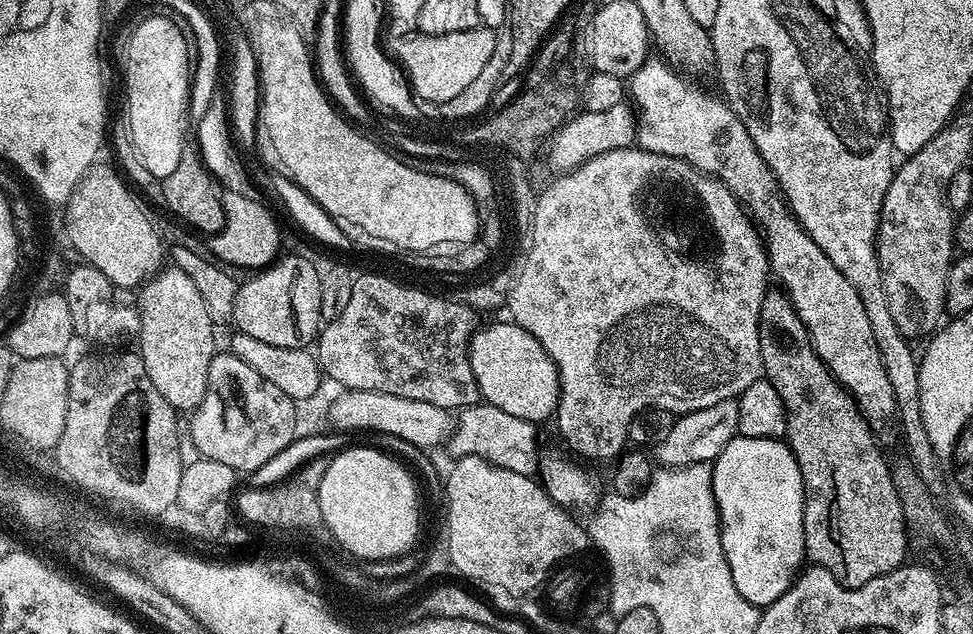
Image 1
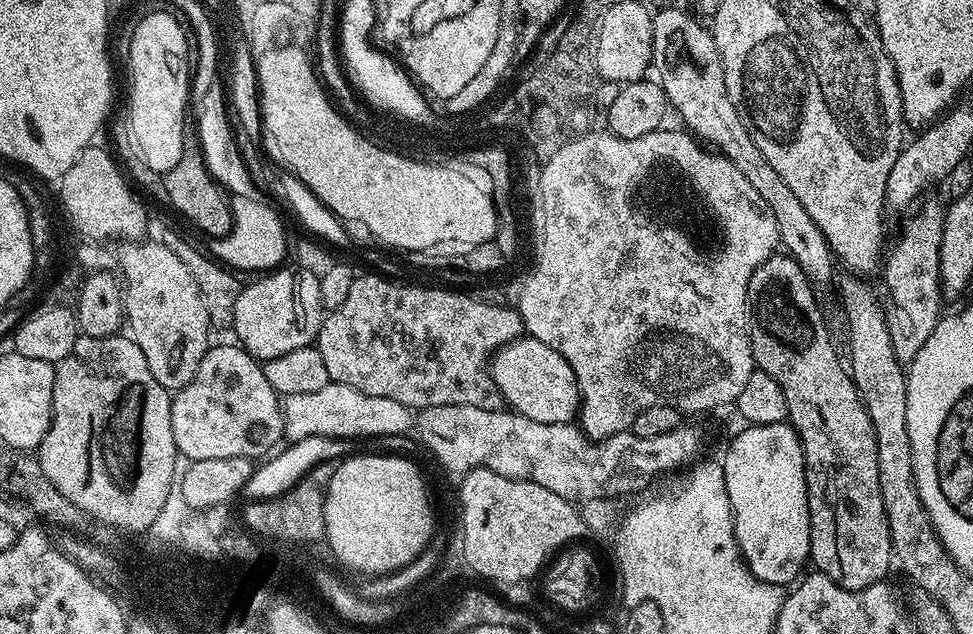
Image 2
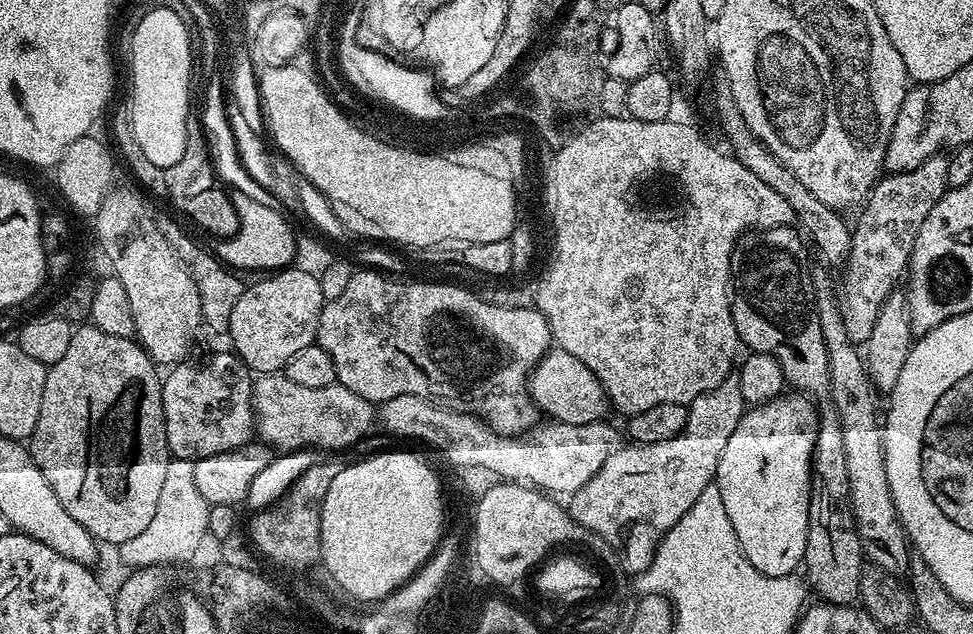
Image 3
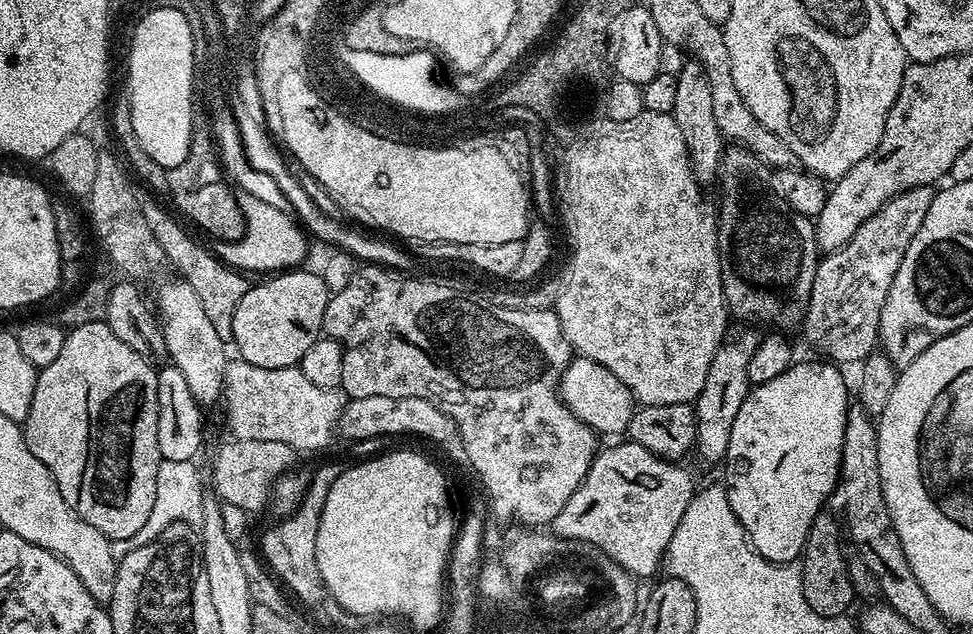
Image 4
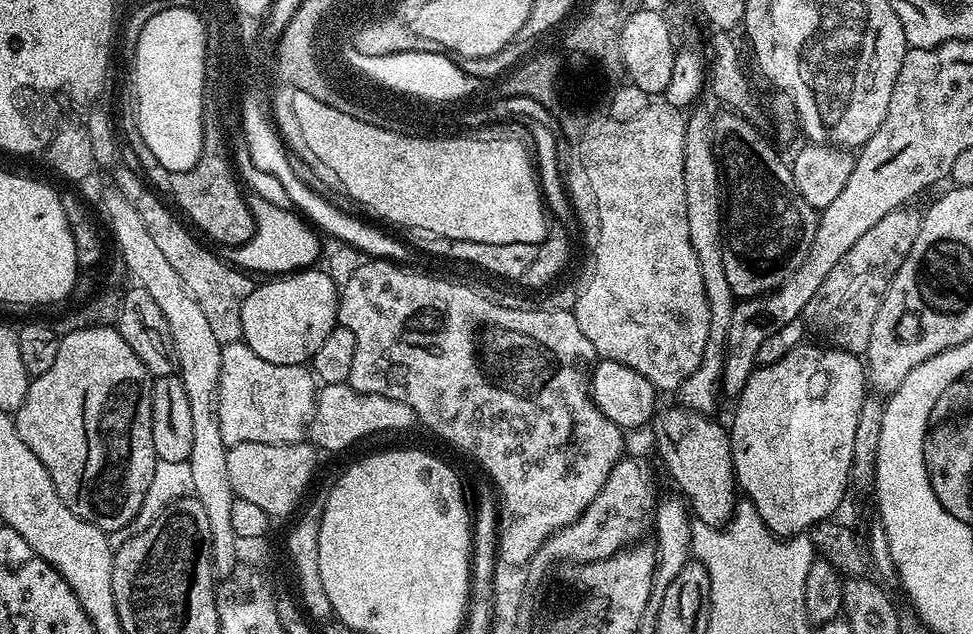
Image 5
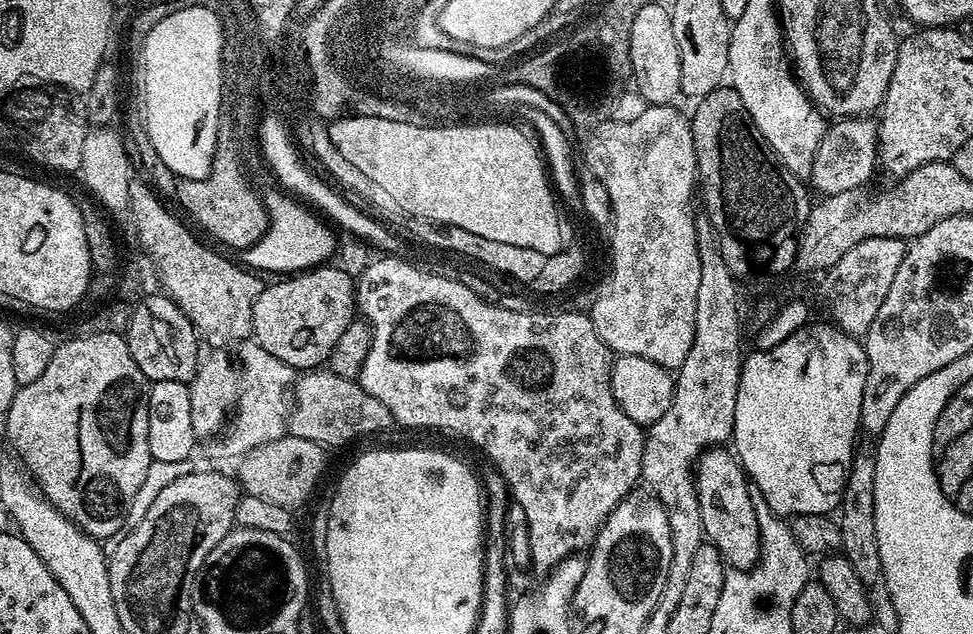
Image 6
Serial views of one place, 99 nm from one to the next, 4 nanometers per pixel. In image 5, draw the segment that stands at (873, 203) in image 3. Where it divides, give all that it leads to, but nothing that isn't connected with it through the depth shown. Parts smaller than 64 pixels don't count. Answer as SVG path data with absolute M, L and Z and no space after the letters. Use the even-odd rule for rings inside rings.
M916 206L895 208L886 214L886 218L870 226L870 230L866 230L866 234L862 234L862 238L858 238L842 258L838 258L838 266L826 274L826 282L822 282L814 298L806 302L802 323L811 335L813 332L817 336L813 336L817 341L841 348L844 352L867 353L878 306L882 306L882 298L894 274L898 274L902 262L906 262L914 238L918 238L922 212L912 207Z

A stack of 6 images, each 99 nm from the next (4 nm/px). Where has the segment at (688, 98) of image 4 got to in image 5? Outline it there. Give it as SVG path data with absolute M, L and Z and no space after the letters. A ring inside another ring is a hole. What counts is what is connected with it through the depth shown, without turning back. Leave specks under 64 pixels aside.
M699 108L689 111L686 116L682 183L686 186L686 226L690 229L690 246L694 246L694 254L698 258L698 270L702 270L702 286L706 290L706 302L710 308L710 328L702 362L698 362L698 370L694 370L694 374L680 384L678 397L683 407L712 414L716 408L716 395L722 392L720 375L724 369L726 330L730 330L730 314L734 314L738 297L730 290L726 266L722 266L724 198L720 195L720 171L712 145L713 117L708 116L706 109Z

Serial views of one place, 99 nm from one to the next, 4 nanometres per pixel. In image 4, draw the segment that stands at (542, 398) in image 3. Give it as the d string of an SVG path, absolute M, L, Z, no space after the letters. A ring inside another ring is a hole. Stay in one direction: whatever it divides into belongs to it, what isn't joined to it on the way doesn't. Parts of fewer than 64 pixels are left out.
M577 355L571 363L568 364L567 370L560 379L559 389L560 398L564 401L566 407L568 407L583 424L590 426L601 437L623 437L625 433L627 433L630 422L632 421L632 415L636 413L638 407L628 387L622 382L618 382L618 378L614 378L614 374L610 374L610 370L606 370L606 366L602 366L598 362L594 362L590 358L586 358L582 355Z

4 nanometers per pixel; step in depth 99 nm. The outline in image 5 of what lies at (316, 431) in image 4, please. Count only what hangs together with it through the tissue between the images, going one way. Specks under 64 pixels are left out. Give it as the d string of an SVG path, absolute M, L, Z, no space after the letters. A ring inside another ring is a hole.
M237 342L225 344L221 347L222 366L220 367L219 410L217 416L220 420L220 429L225 442L230 436L236 436L236 430L242 426L242 418L250 414L250 388L248 382L272 382L272 444L299 444L305 435L306 429L316 411L316 398L318 395L318 381L311 371L302 364L280 364L266 362L259 358L248 344Z

